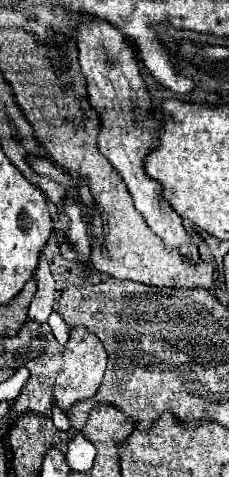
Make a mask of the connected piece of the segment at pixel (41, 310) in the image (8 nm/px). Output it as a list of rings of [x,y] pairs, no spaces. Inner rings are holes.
[[[45,254],[39,256],[39,266],[37,266],[37,294],[29,306],[29,320],[35,322],[47,322],[49,314],[53,312],[53,302],[55,302],[55,280],[49,270],[49,262]]]

